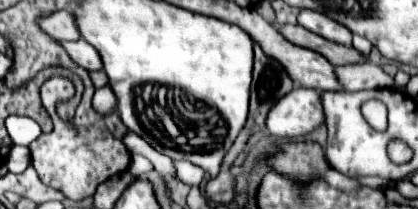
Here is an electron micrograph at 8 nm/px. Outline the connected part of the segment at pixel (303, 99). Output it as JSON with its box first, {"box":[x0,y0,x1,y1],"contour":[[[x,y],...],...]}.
{"box":[266,88,324,138],"contour":[[[296,88],[274,110],[270,110],[266,128],[274,138],[298,138],[324,124],[324,112],[314,88]]]}

